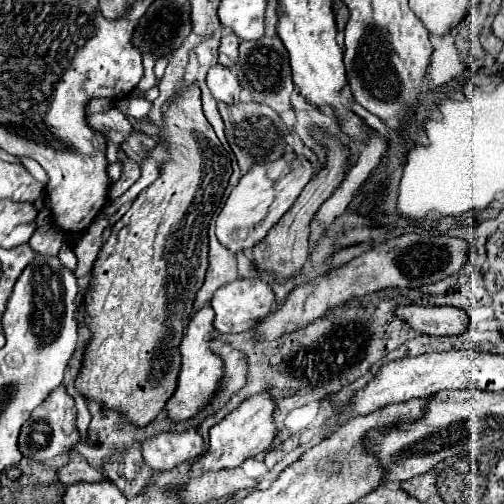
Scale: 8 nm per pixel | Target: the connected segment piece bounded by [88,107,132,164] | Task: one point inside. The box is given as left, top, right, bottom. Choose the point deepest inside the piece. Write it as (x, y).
(113, 123)

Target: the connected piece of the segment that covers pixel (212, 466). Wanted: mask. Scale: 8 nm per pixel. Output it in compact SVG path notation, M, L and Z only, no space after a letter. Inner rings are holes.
M260 391L260 393L244 399L238 409L234 409L218 425L214 425L210 429L210 443L208 443L206 455L198 457L198 461L192 465L192 469L196 469L196 471L234 469L244 459L268 451L272 441L278 437L278 427L274 423L276 399L270 395L272 395L270 391Z

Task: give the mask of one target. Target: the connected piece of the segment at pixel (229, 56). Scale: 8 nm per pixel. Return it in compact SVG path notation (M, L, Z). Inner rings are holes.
M228 33L222 37L222 43L220 43L220 65L222 67L232 67L236 61L238 61L238 37L234 33Z

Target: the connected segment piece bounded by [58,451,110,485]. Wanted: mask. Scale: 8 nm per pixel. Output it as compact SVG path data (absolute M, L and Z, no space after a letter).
M72 451L70 455L72 455L70 463L58 471L58 477L60 477L60 481L64 485L76 485L76 483L90 483L92 485L92 483L110 481L104 473L96 471L94 467L90 467L88 461L80 453Z

